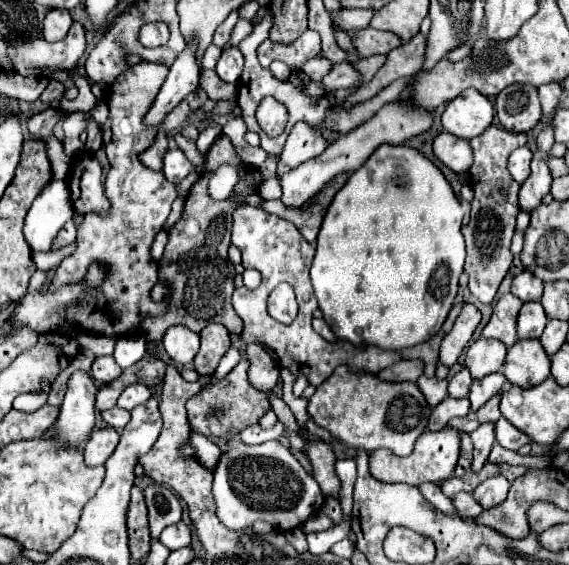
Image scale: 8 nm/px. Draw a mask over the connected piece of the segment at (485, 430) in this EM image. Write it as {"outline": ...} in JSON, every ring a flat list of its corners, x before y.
{"outline":[[486,422,486,424,478,426,478,430,474,430,470,434,470,438,474,442,472,470,478,472,486,464,486,458,490,454,490,448,492,448,492,442,494,442,494,424,492,422]]}

